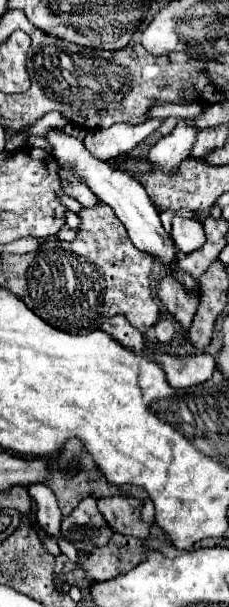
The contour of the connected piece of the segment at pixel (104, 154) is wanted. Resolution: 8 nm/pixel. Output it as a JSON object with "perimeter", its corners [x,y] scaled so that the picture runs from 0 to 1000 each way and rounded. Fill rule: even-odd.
{"perimeter":[[[686,194],[598,208],[493,204],[467,214],[389,214],[362,234],[432,264],[485,264],[616,237],[668,217],[668,211],[686,211],[686,204],[703,204],[703,198]]]}

